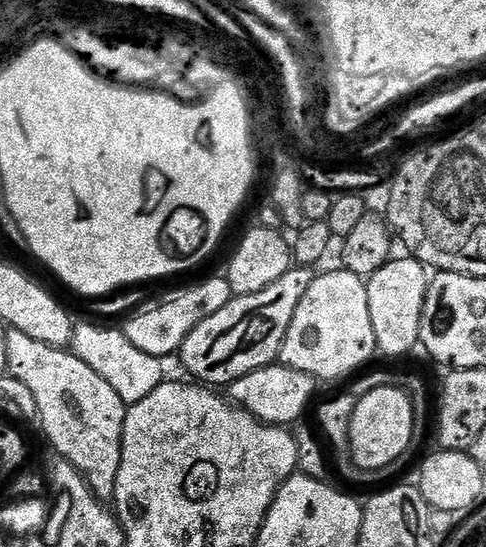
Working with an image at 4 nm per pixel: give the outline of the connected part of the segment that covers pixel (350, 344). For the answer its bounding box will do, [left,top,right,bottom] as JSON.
[277,267,378,382]

